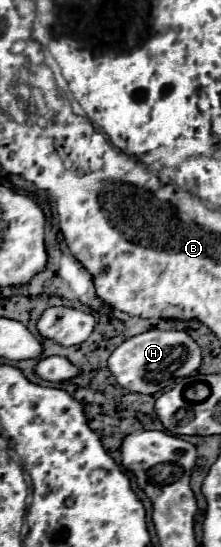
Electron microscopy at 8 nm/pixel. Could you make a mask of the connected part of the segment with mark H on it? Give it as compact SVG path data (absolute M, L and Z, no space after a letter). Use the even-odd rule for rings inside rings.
M150 329L146 333L126 339L108 359L108 369L114 373L116 381L136 393L156 393L174 387L178 377L188 377L200 367L200 345L186 331L162 331Z

